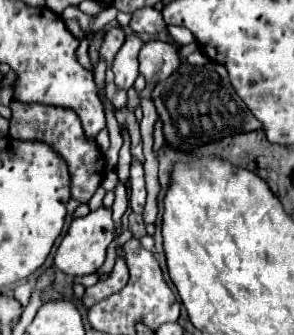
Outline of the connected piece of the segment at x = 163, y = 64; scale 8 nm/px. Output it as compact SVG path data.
M148 41L138 53L138 71L144 75L146 81L166 81L174 69L180 67L178 59L178 45L162 43L162 41Z

